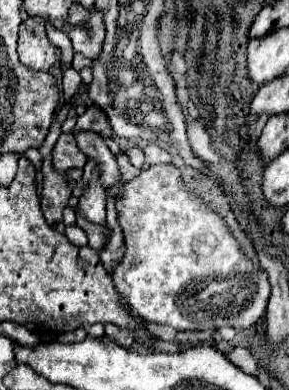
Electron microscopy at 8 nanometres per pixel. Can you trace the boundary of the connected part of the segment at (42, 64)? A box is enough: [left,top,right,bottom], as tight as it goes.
[17,17,57,71]

